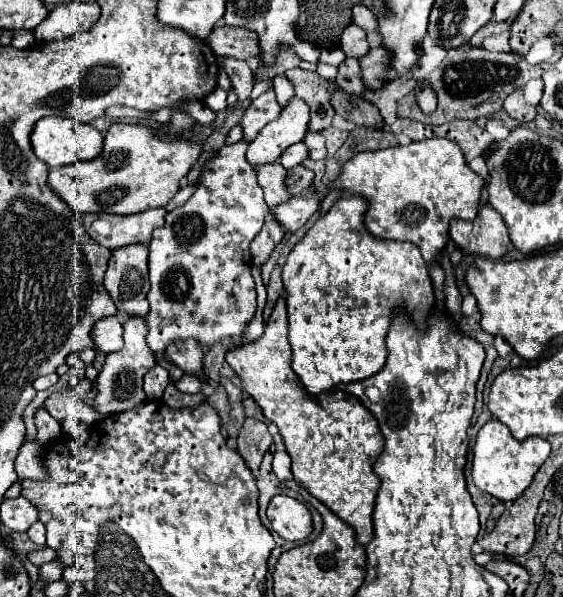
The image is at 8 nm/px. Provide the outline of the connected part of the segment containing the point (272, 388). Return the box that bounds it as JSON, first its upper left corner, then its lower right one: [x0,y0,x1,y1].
[227,298,383,544]

